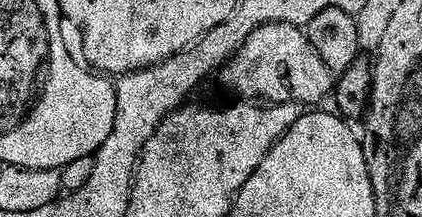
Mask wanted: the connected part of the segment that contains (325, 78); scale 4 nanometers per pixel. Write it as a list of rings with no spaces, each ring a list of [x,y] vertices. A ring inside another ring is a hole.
[[[282,22],[251,32],[243,46],[221,67],[220,78],[231,93],[241,97],[238,99],[260,100],[265,104],[300,104],[313,108],[335,90],[335,74],[320,59],[306,31]]]

